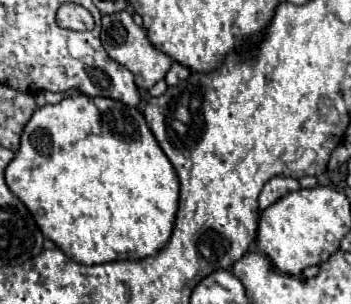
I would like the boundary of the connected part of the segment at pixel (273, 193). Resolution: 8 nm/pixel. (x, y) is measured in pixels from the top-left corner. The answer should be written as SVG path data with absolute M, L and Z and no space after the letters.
M275 176L275 178L271 178L263 186L263 190L259 194L259 210L265 210L267 206L277 202L287 192L293 192L293 190L299 190L299 188L301 188L299 180L295 180L295 178L289 178L289 176Z

